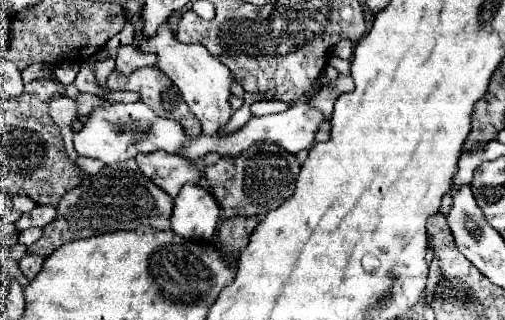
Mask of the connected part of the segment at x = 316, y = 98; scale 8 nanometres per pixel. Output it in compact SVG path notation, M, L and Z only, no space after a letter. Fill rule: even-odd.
M339 76L337 80L333 80L333 82L329 82L327 86L319 88L319 90L307 100L307 104L313 106L313 108L317 108L317 110L323 114L325 120L331 120L335 100L339 98L339 94L351 92L351 90L353 90L353 78L351 78L351 76Z

